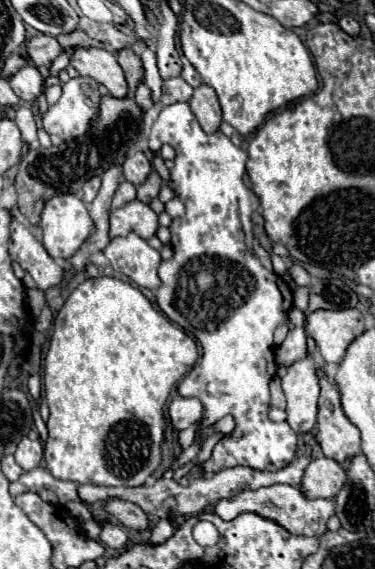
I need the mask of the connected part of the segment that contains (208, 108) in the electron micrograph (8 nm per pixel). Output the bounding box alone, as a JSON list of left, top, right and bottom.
[189,84,221,134]

